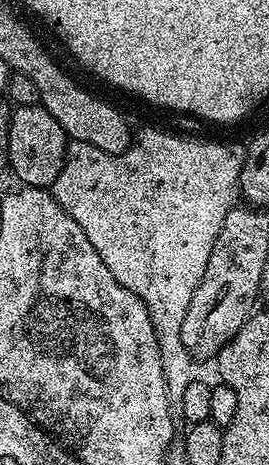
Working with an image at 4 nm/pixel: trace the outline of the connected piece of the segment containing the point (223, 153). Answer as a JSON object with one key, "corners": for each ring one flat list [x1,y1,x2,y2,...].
{"corners":[[150,128,137,133,136,139,125,152,105,152,88,142,70,140,66,146,66,161,52,185,56,202,88,234,88,242,100,254,100,262,112,270,112,278,146,303,156,342,160,348,160,362,164,366,166,389,171,401,184,394,190,381,195,379,195,357,182,344,180,328,188,302,196,294,196,286,204,278,212,246,224,226,224,218,239,203,242,187,240,170,246,161,246,148,238,144,217,144,214,140,189,140]]}

